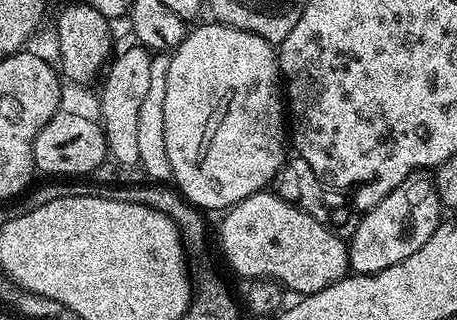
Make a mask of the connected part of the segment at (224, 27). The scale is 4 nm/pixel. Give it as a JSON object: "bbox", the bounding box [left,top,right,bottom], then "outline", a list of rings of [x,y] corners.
{"bbox":[164,22,288,210],"outline":[[[217,22],[209,23],[199,23],[197,26],[194,26],[199,26],[199,28],[191,27],[187,31],[182,45],[174,49],[166,64],[164,142],[168,150],[168,162],[172,162],[172,180],[176,185],[177,191],[181,192],[199,210],[207,210],[206,208],[229,210],[234,205],[239,204],[244,198],[263,191],[273,181],[274,175],[282,169],[283,163],[288,156],[288,124],[284,119],[284,96],[280,91],[278,54],[275,45],[267,42],[263,36],[256,35],[255,32],[245,32],[239,28],[229,28],[227,24]]]}

